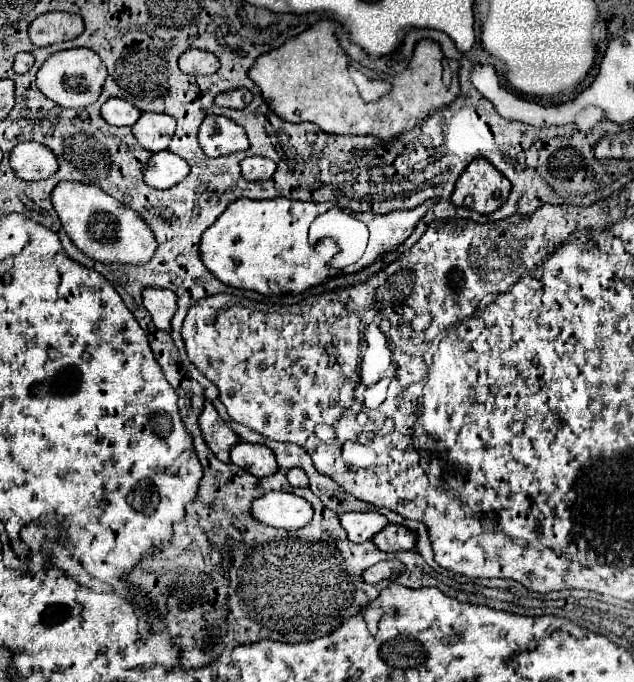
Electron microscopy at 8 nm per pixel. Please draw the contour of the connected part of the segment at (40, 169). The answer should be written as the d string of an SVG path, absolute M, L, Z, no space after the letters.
M21 142L11 152L11 166L21 180L43 180L57 172L57 156L39 142Z

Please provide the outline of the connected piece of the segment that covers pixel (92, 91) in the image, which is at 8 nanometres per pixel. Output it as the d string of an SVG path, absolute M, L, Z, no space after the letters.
M71 48L55 52L53 56L47 58L47 62L37 72L37 88L45 94L45 98L53 100L61 108L83 108L97 102L105 78L107 68L93 50Z

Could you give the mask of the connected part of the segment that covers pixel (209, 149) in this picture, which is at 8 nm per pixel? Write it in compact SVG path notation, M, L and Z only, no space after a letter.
M209 114L201 124L199 144L207 156L217 158L217 156L225 156L231 152L247 150L249 138L247 138L245 128L239 126L237 122L225 116Z

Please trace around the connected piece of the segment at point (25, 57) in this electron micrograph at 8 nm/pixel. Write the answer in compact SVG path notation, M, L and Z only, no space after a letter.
M19 52L19 54L15 56L13 68L15 68L17 74L25 74L25 72L33 66L33 62L35 62L35 58L33 58L31 52Z

